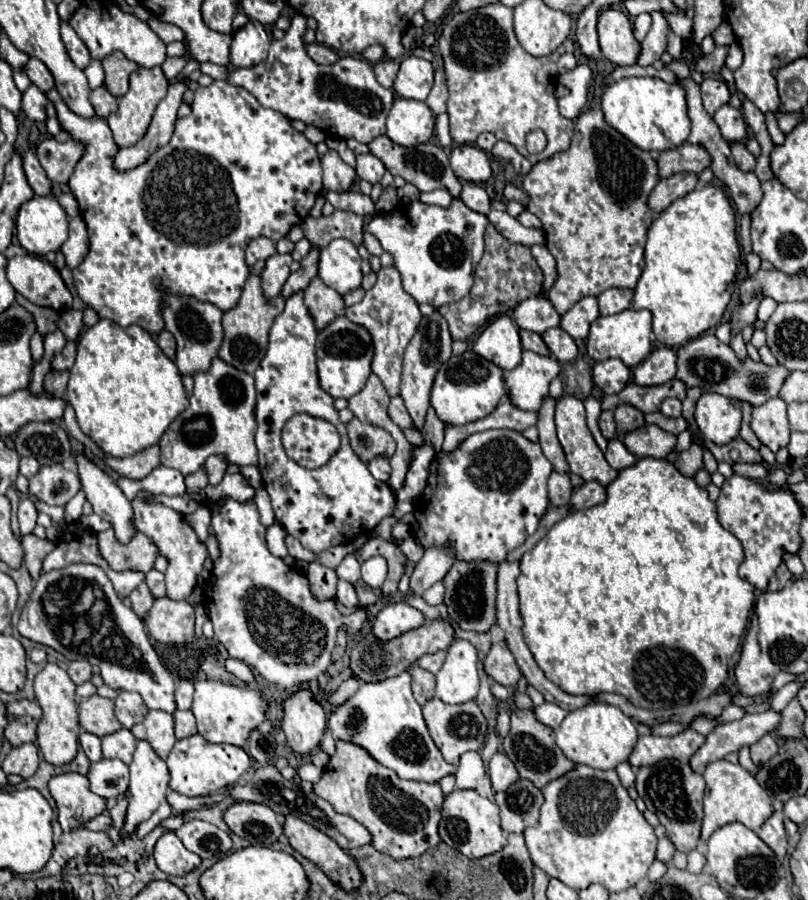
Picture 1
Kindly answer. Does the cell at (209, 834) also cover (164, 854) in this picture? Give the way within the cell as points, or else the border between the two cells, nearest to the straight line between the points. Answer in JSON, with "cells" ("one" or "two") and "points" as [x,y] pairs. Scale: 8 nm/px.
{"cells":"two","points":[[174,831],[184,844],[184,847],[188,851],[193,851],[196,855],[199,855],[203,860]]}

